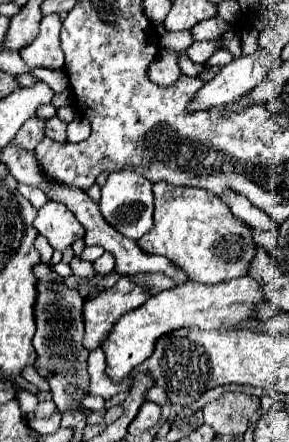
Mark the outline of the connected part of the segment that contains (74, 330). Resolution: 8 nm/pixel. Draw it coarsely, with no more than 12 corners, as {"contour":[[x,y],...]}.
{"contour":[[39,263],[37,363],[61,413],[89,377],[83,297]]}

